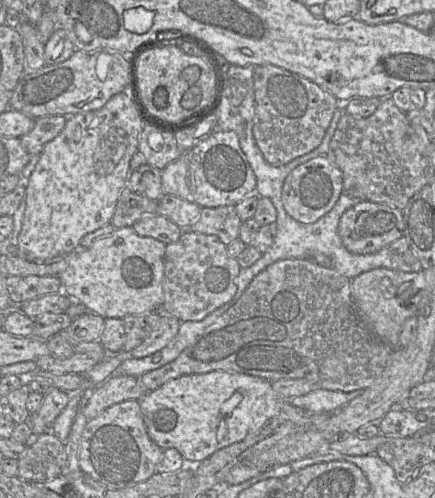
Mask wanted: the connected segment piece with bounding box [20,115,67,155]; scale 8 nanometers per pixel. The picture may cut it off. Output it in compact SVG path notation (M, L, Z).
M43 116L34 122L33 128L20 138L23 148L30 155L40 155L45 144L53 140L64 129L67 117Z

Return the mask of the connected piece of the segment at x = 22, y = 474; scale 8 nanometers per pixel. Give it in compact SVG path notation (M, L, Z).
M46 431L26 445L18 459L17 476L27 481L50 481L61 474L65 462L65 444Z

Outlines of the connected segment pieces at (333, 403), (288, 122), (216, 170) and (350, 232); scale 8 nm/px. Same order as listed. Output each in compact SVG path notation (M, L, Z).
M315 389L308 394L292 398L291 404L307 412L334 412L361 395L363 391L363 389L351 392Z
M274 65L255 66L253 137L264 159L281 166L316 149L335 110L341 105L328 91L310 80Z
M234 131L213 133L161 170L162 190L203 207L235 206L256 192L256 176Z
M368 200L356 201L347 209L338 224L338 234L344 247L355 254L370 254L388 247L404 233L402 211L385 204Z

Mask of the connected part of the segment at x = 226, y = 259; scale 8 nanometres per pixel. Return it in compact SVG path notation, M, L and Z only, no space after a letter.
M183 230L176 242L166 245L162 311L181 322L204 319L235 295L235 278L240 269L237 258L228 254L227 246L217 236Z

